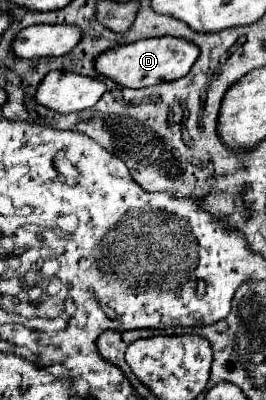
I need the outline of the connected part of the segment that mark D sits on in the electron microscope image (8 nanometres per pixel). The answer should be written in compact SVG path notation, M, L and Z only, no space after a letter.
M163 36L163 38L137 40L133 44L109 48L101 52L99 58L93 60L93 64L95 64L97 74L111 78L123 88L145 88L145 86L153 86L159 82L171 82L171 80L183 78L191 70L197 56L199 56L199 48L193 42Z

